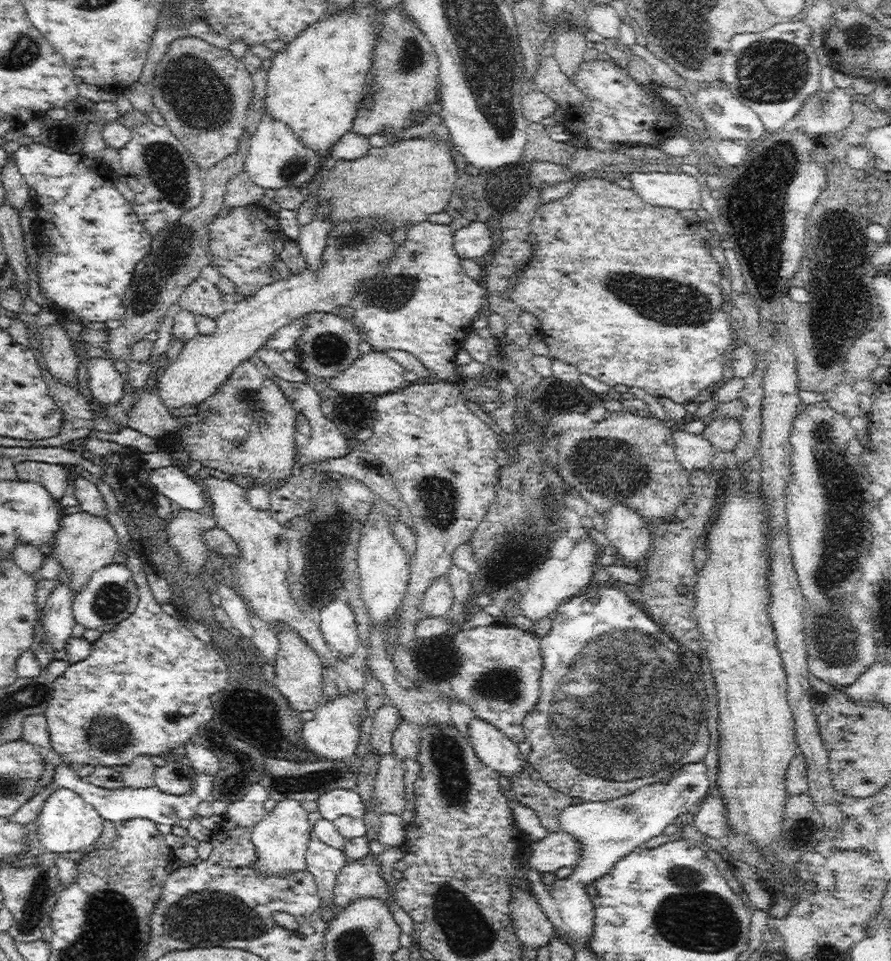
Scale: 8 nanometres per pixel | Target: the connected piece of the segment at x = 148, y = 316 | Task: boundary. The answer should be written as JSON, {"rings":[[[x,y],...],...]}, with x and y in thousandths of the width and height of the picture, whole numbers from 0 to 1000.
{"rings":[[[274,139],[274,144],[267,149],[266,155],[256,163],[244,169],[238,176],[229,180],[228,204],[224,212],[215,219],[207,220],[202,225],[200,234],[204,241],[209,241],[209,248],[195,248],[194,235],[189,233],[183,241],[175,243],[169,250],[168,260],[160,271],[154,275],[148,293],[141,302],[138,315],[141,322],[140,330],[136,333],[136,339],[121,343],[121,364],[126,373],[147,373],[146,362],[159,354],[166,345],[171,345],[177,336],[186,329],[189,320],[198,315],[207,301],[218,290],[223,289],[227,279],[235,275],[235,239],[233,235],[245,223],[248,223],[251,214],[251,202],[254,191],[260,183],[274,180],[275,164],[278,162],[282,140]]]}

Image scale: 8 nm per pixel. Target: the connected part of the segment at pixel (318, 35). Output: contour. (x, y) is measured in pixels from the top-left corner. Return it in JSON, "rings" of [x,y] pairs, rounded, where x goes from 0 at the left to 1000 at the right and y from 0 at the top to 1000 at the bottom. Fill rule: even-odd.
{"rings":[[[397,4],[391,10],[369,15],[323,44],[304,62],[299,119],[321,129],[341,153],[367,159],[386,139],[395,136],[412,77],[419,68],[419,53],[430,29],[430,12],[425,5],[402,8]]]}

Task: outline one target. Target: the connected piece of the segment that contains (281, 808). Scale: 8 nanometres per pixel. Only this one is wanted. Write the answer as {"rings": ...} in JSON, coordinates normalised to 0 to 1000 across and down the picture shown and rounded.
{"rings":[[[330,831],[315,832],[308,842],[299,846],[290,857],[285,858],[281,868],[281,875],[287,881],[287,904],[292,911],[310,911],[321,913],[345,903],[343,884],[348,876],[348,862],[346,846],[339,842],[337,835]]]}

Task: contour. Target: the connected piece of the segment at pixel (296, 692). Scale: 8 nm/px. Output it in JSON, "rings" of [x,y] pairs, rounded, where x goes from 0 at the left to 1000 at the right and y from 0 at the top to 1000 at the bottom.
{"rings":[[[321,649],[310,652],[309,656],[311,656],[313,666],[313,675],[306,691],[310,700],[310,716],[323,727],[330,739],[354,740],[363,724],[361,688],[357,680]]]}

